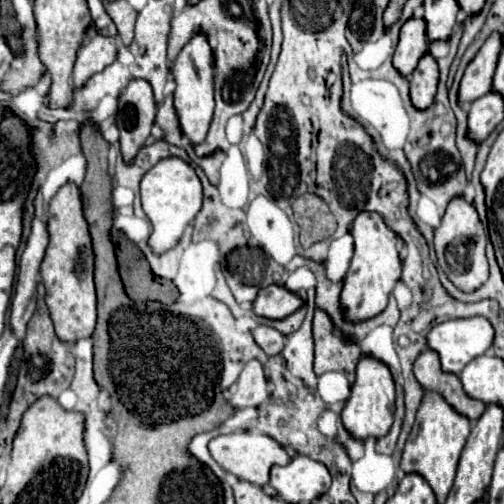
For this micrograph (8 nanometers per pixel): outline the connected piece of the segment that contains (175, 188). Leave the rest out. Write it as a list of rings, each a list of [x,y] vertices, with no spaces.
[[[168,157],[168,159],[158,161],[142,177],[140,197],[142,197],[142,209],[152,223],[152,235],[148,239],[148,245],[152,247],[152,251],[156,255],[162,255],[168,249],[178,245],[186,225],[200,211],[200,207],[202,207],[202,185],[198,181],[194,169],[186,161],[182,161],[178,157]]]

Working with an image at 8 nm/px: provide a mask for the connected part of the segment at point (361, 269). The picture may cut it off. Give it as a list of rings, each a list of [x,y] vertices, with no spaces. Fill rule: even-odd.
[[[360,213],[350,233],[354,237],[354,257],[344,277],[340,305],[348,321],[362,323],[386,309],[388,297],[402,275],[402,265],[398,259],[398,237],[384,225],[384,219],[378,213]]]

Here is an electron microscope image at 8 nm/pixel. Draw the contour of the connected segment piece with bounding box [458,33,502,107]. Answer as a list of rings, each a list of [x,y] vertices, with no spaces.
[[[492,33],[492,37],[486,39],[478,55],[466,67],[458,89],[458,103],[462,107],[470,105],[472,101],[476,101],[478,97],[486,95],[492,89],[492,77],[500,49],[502,49],[502,35]]]

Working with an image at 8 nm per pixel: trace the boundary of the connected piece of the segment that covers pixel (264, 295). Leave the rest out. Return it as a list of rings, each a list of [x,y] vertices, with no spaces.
[[[270,285],[262,289],[254,301],[254,313],[266,319],[284,319],[302,307],[302,299],[290,293],[286,287]]]

